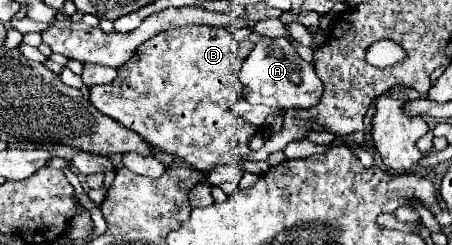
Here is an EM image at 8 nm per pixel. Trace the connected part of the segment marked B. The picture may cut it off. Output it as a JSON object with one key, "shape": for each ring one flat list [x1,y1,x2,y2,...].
{"shape":[[186,25,168,29,140,45,136,55,118,69,118,75,112,83,90,87,90,101,104,115,136,131,152,147,180,157,198,171,210,171,220,163,236,163,240,157,250,153,248,139,258,133,256,127,242,121,230,109,244,95,238,71,250,49,250,41,236,41,234,35,224,27]]}

